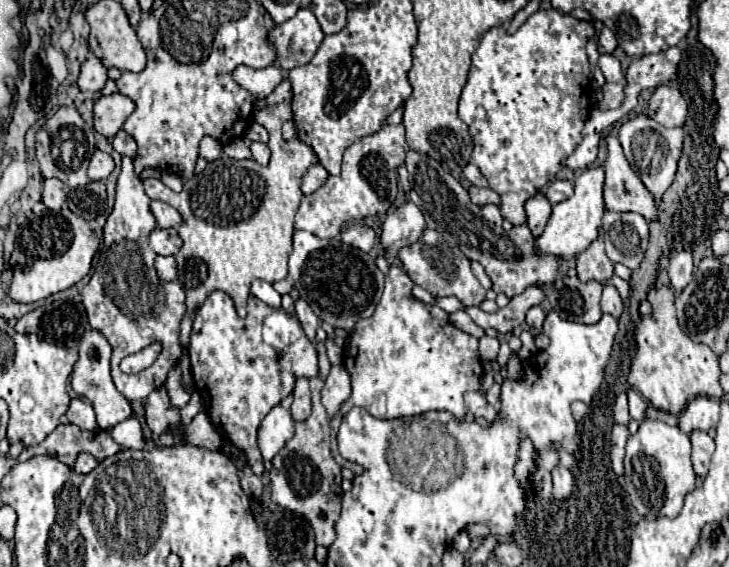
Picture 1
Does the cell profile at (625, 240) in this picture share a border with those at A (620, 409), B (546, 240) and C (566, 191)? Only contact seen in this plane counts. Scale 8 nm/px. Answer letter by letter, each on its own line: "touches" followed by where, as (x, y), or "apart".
A: apart
B: touches (601, 221)
C: apart

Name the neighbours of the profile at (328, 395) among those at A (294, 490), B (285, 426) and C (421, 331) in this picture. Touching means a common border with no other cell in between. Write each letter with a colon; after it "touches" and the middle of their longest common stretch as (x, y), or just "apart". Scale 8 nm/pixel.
A: touches (322, 402)
B: apart
C: touches (350, 387)

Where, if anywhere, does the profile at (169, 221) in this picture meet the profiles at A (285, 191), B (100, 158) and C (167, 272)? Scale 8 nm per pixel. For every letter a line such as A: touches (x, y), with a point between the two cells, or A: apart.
A: touches (172, 207)
B: apart
C: apart

